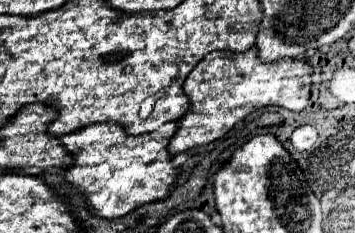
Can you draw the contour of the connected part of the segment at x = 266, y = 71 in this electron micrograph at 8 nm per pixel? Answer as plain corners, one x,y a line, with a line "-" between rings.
256,47
244,53
214,51
206,55
184,83
184,91
190,97
190,111
178,121
178,133
170,139
168,145
170,153
184,153
222,139
238,121
244,121
260,107
276,105
290,111
304,111
310,99
312,73
312,65
298,57
284,57
262,63
258,59

